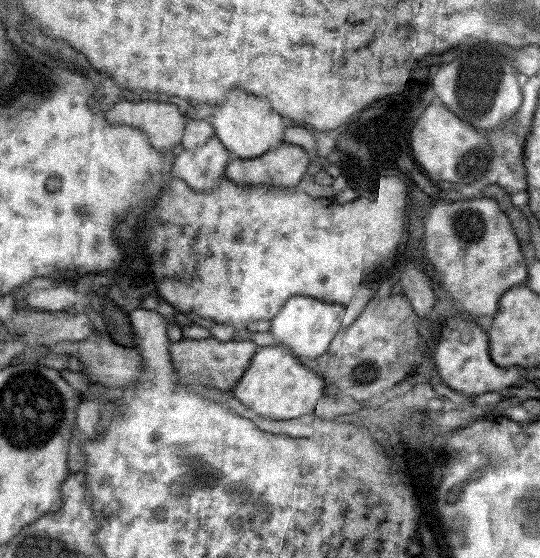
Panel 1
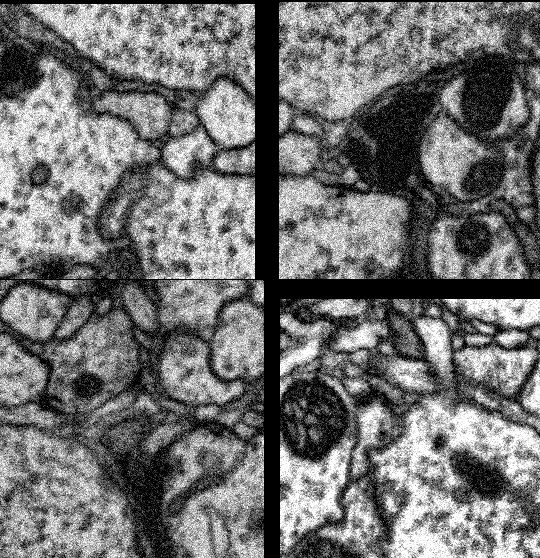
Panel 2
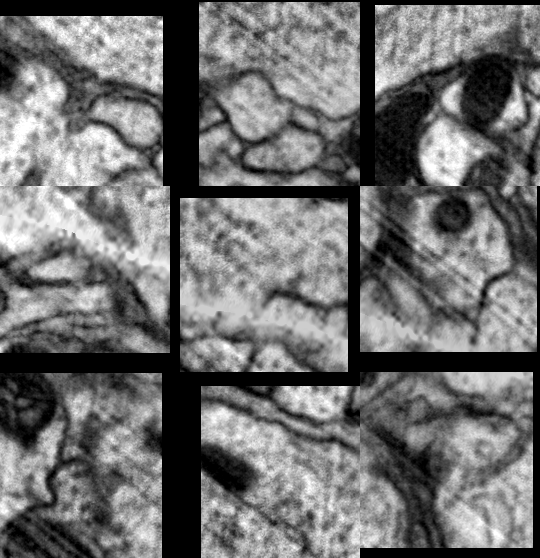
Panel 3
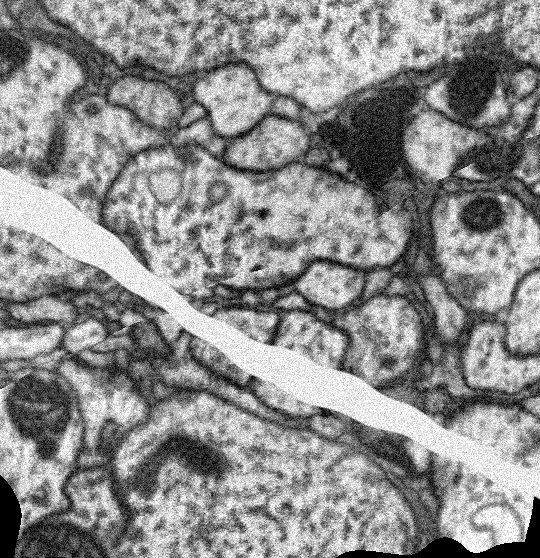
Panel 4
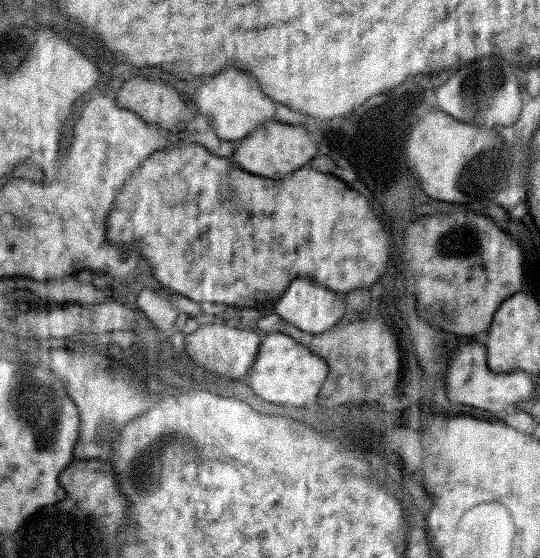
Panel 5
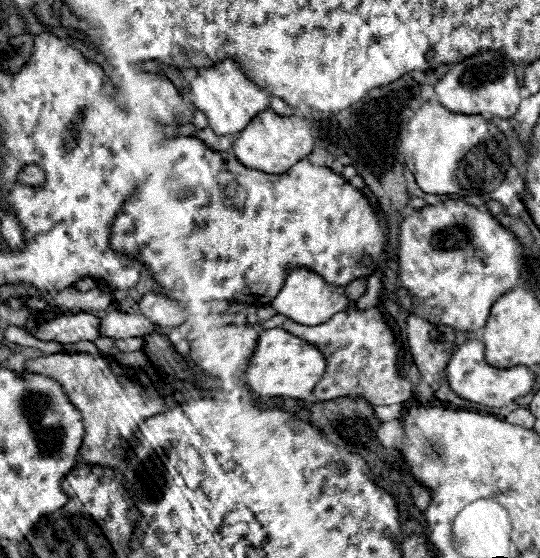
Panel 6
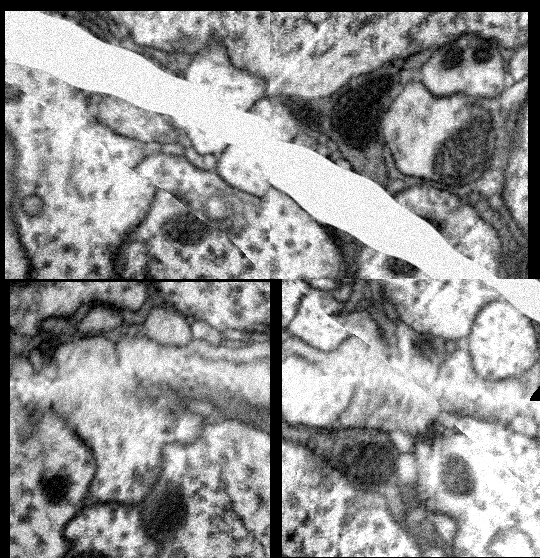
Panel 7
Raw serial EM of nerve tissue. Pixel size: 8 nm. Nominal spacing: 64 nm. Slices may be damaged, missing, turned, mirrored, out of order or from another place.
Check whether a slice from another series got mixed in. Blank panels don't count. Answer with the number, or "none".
none

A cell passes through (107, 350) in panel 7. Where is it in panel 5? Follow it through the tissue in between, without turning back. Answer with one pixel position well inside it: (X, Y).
(63, 324)

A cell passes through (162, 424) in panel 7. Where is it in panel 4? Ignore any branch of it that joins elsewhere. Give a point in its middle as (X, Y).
(105, 397)

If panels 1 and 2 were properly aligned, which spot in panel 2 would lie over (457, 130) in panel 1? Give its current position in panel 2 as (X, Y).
(464, 144)

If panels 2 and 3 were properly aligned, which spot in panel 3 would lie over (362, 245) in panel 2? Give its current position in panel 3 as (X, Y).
(334, 253)

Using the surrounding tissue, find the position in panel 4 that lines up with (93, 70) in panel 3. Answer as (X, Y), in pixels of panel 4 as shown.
(109, 55)

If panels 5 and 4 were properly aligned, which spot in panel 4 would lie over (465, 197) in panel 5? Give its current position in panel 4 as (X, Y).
(485, 176)

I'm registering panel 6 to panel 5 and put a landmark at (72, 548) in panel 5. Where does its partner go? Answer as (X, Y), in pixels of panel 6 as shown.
(75, 554)

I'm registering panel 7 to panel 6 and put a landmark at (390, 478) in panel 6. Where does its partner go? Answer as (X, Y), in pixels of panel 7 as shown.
(414, 512)

